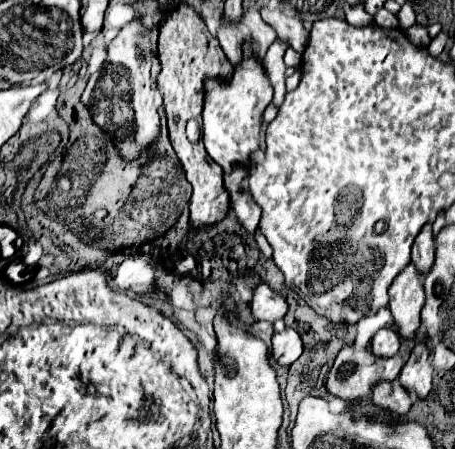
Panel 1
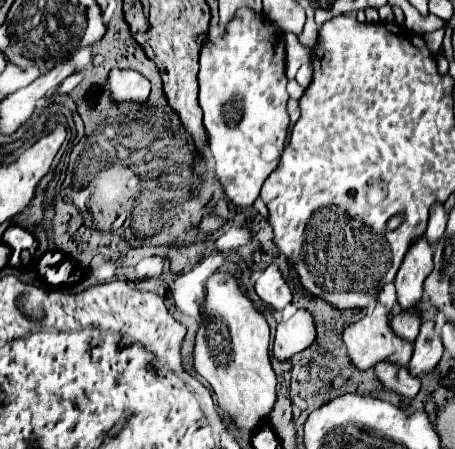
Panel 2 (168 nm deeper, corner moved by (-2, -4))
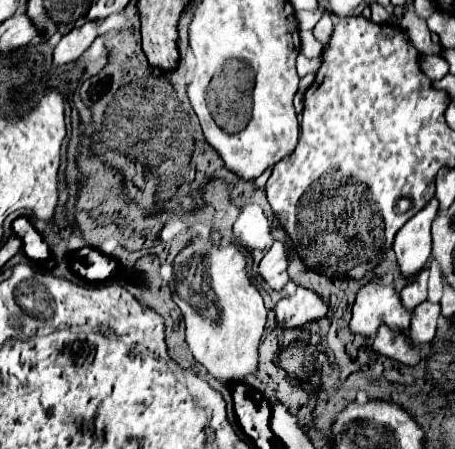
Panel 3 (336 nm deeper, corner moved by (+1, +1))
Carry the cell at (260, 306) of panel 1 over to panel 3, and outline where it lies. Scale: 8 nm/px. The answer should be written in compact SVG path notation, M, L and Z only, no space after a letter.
M274 241L274 245L270 247L270 251L262 257L260 265L258 265L258 275L274 289L274 291L282 291L284 285L288 283L288 257L286 257L286 247L280 241Z

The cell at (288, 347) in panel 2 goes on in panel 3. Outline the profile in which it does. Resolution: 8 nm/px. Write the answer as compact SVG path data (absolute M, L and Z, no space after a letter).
M298 287L292 297L282 299L276 305L276 323L284 329L294 329L310 321L322 319L326 311L328 311L326 303L316 293L312 293L310 289Z

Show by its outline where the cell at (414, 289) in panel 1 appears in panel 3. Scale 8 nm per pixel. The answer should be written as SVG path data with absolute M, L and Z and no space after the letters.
M436 197L424 211L418 211L398 233L394 239L394 253L398 257L398 267L402 277L412 279L418 275L418 271L424 269L430 257L432 237L430 237L430 225L436 217Z

